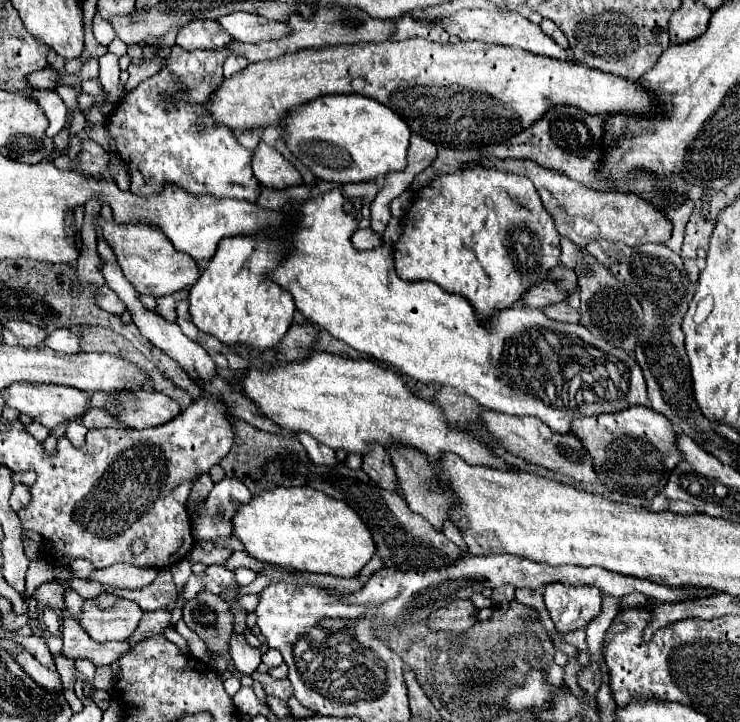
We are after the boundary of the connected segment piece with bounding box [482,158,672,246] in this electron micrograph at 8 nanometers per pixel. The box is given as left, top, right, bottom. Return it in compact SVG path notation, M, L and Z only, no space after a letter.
M484 158L482 166L490 166L490 168L498 168L504 172L514 172L530 178L536 190L540 192L544 208L554 218L554 224L560 236L572 240L576 246L586 246L586 242L592 242L592 240L624 242L626 246L642 246L648 242L666 244L672 234L672 222L660 210L656 210L656 206L650 206L650 202L646 202L638 194L616 192L616 190L612 192L594 190L566 178L564 174L542 168L530 160Z

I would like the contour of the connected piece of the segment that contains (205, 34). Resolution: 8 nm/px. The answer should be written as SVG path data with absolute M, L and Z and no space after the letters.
M192 20L178 30L176 44L184 50L220 50L232 38L214 20Z

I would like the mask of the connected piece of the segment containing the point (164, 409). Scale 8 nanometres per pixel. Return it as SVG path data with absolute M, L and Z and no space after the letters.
M148 388L124 390L122 394L114 394L114 400L118 404L118 412L112 416L126 428L142 430L160 426L180 414L180 406L172 398Z

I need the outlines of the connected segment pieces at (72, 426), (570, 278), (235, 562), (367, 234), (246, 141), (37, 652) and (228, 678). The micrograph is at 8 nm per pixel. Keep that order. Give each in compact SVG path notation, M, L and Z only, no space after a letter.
M70 422L70 424L68 424L68 430L66 430L66 438L68 438L74 446L84 446L84 442L86 442L86 432L88 432L88 428L86 428L84 424L80 424L80 422Z
M558 264L554 270L550 270L550 274L546 276L546 280L548 282L554 282L568 296L578 290L578 278L576 278L574 270L572 268L566 268L564 264Z
M234 552L234 554L224 562L224 566L226 566L228 570L236 570L236 568L244 566L244 568L250 568L250 570L258 572L258 570L264 566L264 562L260 564L260 562L252 560L252 558L250 558L250 554L246 554L246 552Z
M370 228L364 230L356 230L352 236L352 244L356 250L372 250L376 246L382 244L382 236L378 236L376 232L372 232Z
M258 128L258 130L252 130L252 132L242 132L236 135L238 142L245 148L254 151L258 146L261 136L264 131L263 128Z
M6 634L8 638L14 638L22 648L26 648L40 664L44 664L48 670L54 670L54 660L52 660L52 656L50 656L50 652L48 652L48 648L46 648L46 644L40 640L40 638L36 638L36 636L28 636L28 638L20 638L20 636L16 636L16 634Z
M227 671L221 675L221 678L223 681L224 689L231 697L233 697L241 687L240 682L236 677Z

